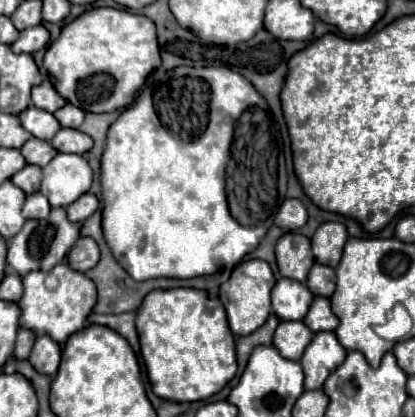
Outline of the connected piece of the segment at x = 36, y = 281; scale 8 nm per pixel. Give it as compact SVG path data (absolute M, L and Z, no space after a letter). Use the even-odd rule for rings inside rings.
M58 263L50 273L46 271L30 271L22 277L24 283L24 295L18 301L22 309L20 327L30 329L36 335L52 335L56 343L66 343L66 339L86 327L86 319L92 313L92 307L96 305L96 285L80 271L72 271L72 267ZM48 275L54 275L58 279L56 289L46 289L44 279Z

